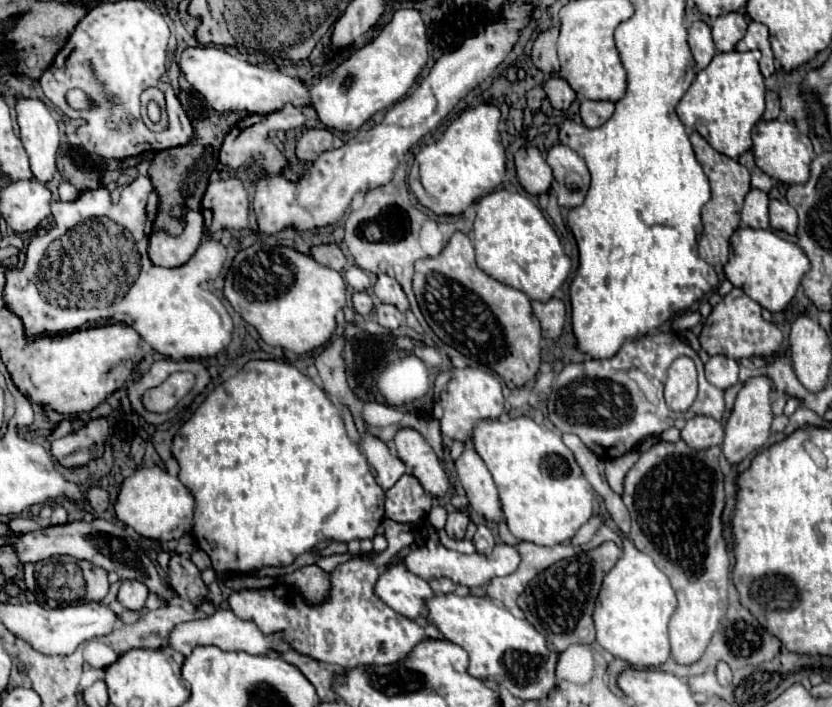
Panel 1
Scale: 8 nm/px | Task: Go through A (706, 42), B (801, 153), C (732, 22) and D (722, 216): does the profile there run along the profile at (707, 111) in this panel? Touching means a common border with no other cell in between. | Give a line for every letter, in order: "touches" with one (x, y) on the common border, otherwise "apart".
A: touches (708, 63)
B: touches (751, 134)
C: touches (724, 51)
D: touches (712, 146)

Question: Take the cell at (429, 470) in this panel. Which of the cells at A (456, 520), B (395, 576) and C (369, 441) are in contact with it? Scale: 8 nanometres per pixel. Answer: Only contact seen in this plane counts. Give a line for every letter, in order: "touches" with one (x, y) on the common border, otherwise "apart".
A: apart
B: apart
C: touches (399, 458)

